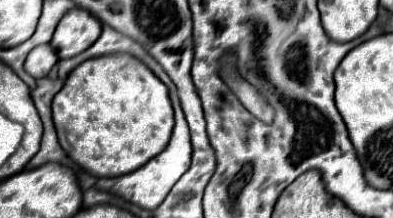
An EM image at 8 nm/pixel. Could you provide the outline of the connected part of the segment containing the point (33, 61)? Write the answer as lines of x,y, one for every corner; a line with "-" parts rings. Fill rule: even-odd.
40,45
36,49
30,51
30,55
26,57
24,69
34,77
34,79
42,79
50,73
50,69
58,63
58,55
56,51
52,51
50,45

